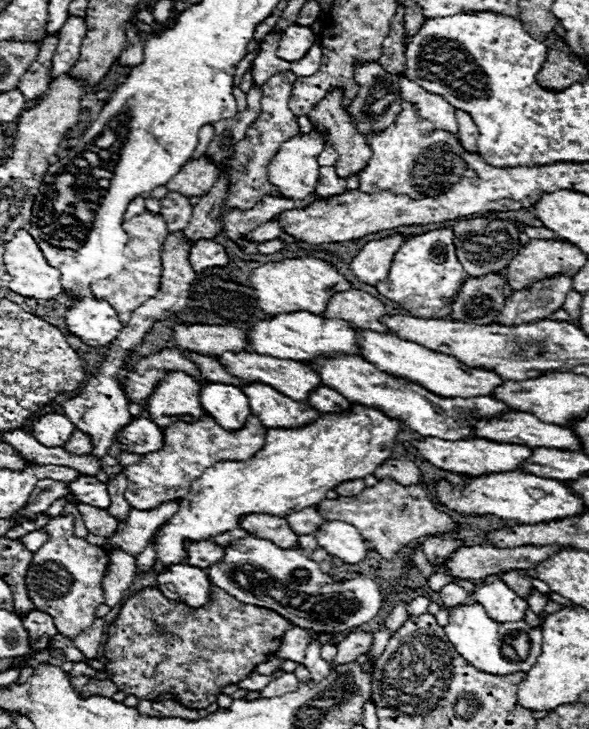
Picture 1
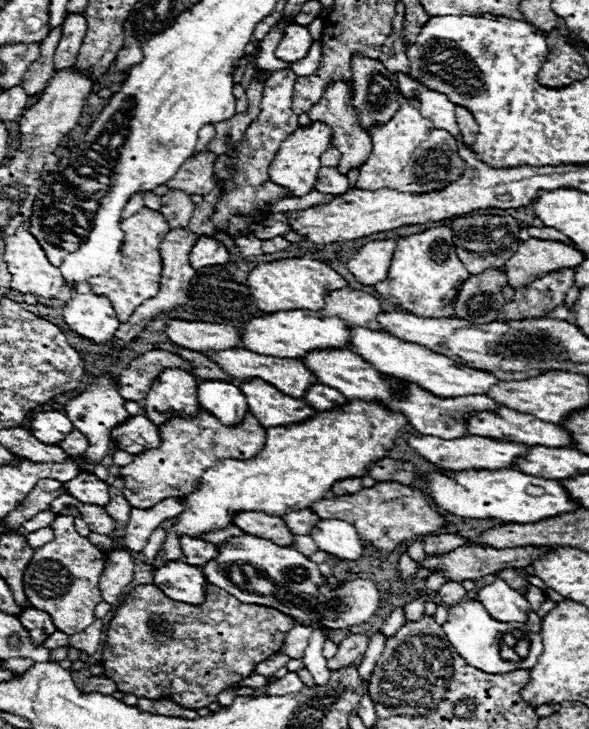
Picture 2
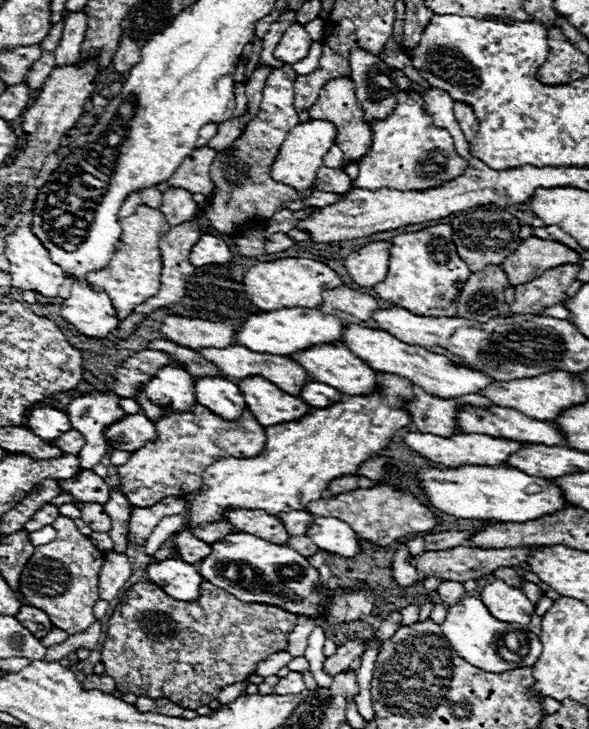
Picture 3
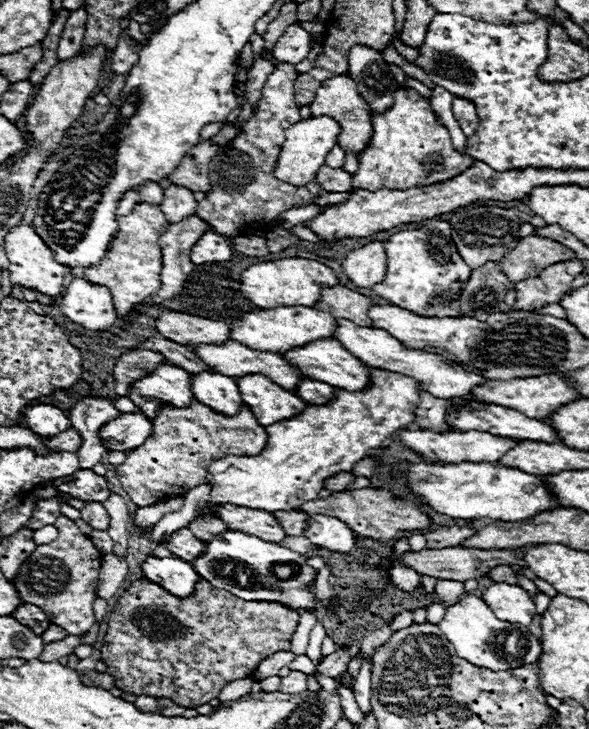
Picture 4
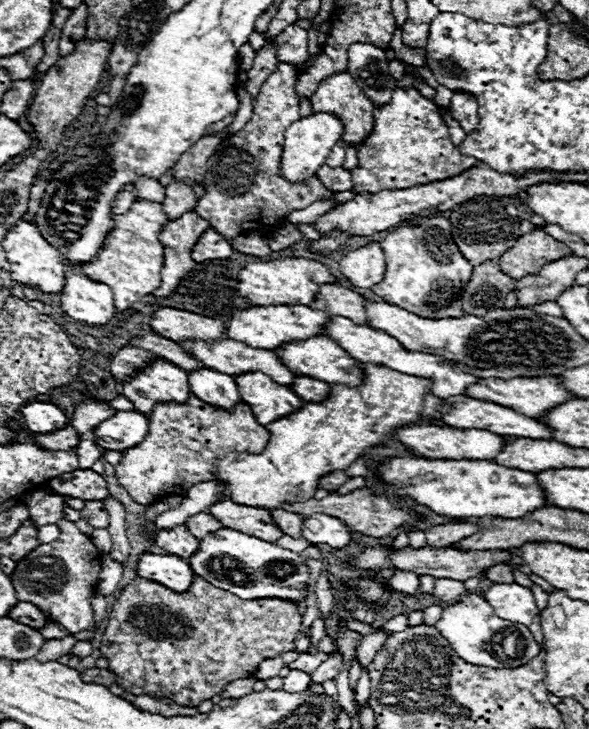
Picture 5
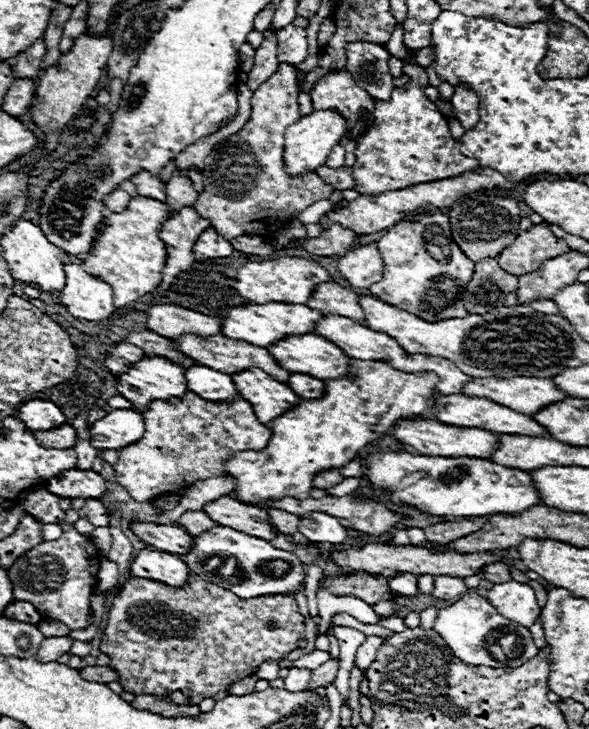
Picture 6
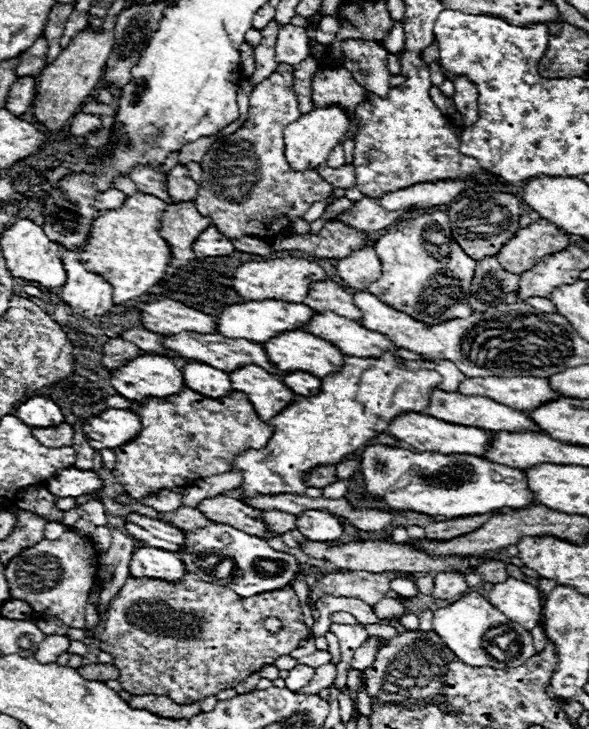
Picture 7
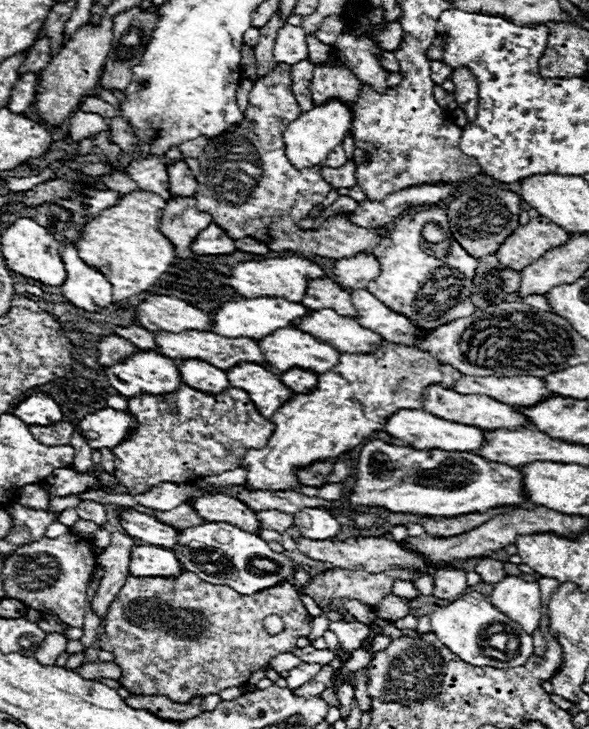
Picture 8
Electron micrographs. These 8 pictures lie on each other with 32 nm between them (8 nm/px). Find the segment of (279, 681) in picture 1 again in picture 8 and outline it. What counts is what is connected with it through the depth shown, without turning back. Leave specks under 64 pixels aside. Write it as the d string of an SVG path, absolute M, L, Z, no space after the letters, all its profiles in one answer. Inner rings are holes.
M302 662L294 670L290 670L290 676L286 678L288 680L288 688L294 690L294 688L310 682L320 670L322 670L322 664L306 664L306 662Z

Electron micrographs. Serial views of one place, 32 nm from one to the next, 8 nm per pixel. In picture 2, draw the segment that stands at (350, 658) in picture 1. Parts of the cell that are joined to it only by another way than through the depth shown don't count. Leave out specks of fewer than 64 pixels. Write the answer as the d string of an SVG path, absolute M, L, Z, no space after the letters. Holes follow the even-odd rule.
M352 634L346 640L342 640L338 644L336 656L326 662L328 664L328 670L334 672L334 670L340 670L340 668L352 664L358 656L362 656L366 652L368 642L370 642L370 638L368 636L362 636L362 634Z

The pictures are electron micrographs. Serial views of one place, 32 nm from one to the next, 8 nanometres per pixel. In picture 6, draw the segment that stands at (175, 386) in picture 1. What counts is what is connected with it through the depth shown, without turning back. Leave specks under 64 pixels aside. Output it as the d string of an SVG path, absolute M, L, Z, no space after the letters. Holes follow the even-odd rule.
M146 356L134 362L126 372L114 376L114 384L120 396L130 400L138 410L148 408L152 400L180 398L188 390L184 368L162 356Z

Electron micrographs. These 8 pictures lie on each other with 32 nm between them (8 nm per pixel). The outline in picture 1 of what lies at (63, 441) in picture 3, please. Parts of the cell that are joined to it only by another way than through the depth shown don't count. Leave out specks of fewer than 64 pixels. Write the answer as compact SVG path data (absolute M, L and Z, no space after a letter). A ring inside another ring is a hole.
M74 430L74 434L64 444L64 450L70 452L70 454L76 454L76 456L86 456L86 454L90 454L92 444L90 444L90 438L84 432Z

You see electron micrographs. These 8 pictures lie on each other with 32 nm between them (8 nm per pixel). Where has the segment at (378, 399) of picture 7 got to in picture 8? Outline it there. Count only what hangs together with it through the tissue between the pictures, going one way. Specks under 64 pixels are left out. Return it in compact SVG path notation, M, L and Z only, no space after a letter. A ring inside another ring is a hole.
M384 342L378 346L378 350L368 354L340 354L338 364L332 370L316 374L316 390L308 394L292 394L292 398L284 406L280 406L280 410L276 410L276 414L272 416L276 428L266 446L260 450L248 450L242 460L242 466L250 466L246 480L248 490L292 490L292 486L298 484L296 476L292 474L296 466L308 466L308 462L316 462L320 458L338 458L346 450L370 438L372 432L382 430L384 418L388 418L388 414L394 414L400 408L422 408L424 386L442 382L440 366L442 362L426 350L394 342Z

